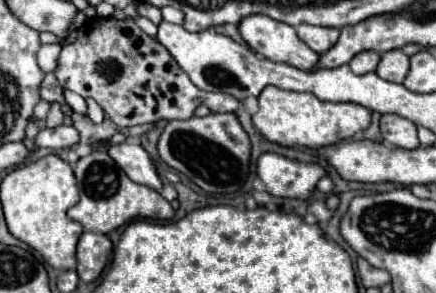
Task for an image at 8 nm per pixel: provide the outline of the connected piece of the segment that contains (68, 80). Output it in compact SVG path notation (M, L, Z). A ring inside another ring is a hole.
M117 18L87 20L79 28L77 42L63 44L55 68L55 78L65 90L77 92L83 98L93 98L105 110L105 114L121 128L147 122L153 124L157 120L187 120L195 114L197 106L201 104L205 104L211 112L235 112L239 106L239 102L229 94L211 94L199 90L187 78L187 72L169 54L169 50L159 42L155 42L153 38L149 38L133 20L117 20Z

